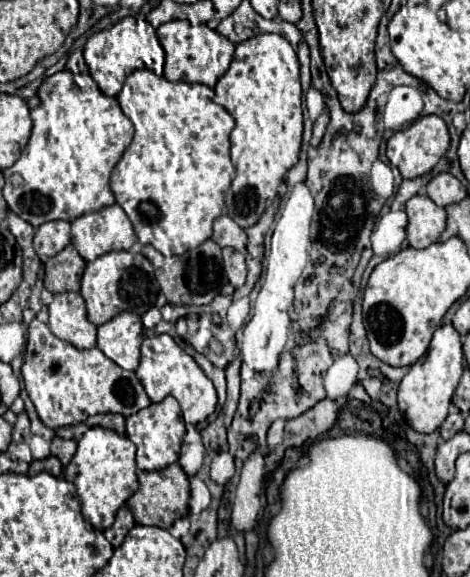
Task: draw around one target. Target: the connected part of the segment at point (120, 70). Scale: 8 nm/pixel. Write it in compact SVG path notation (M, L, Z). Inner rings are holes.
M125 17L113 27L91 35L83 47L83 57L97 87L111 97L115 97L121 91L125 77L131 75L133 71L149 69L157 75L163 75L163 63L165 63L165 51L157 39L155 29L147 21L135 17Z

